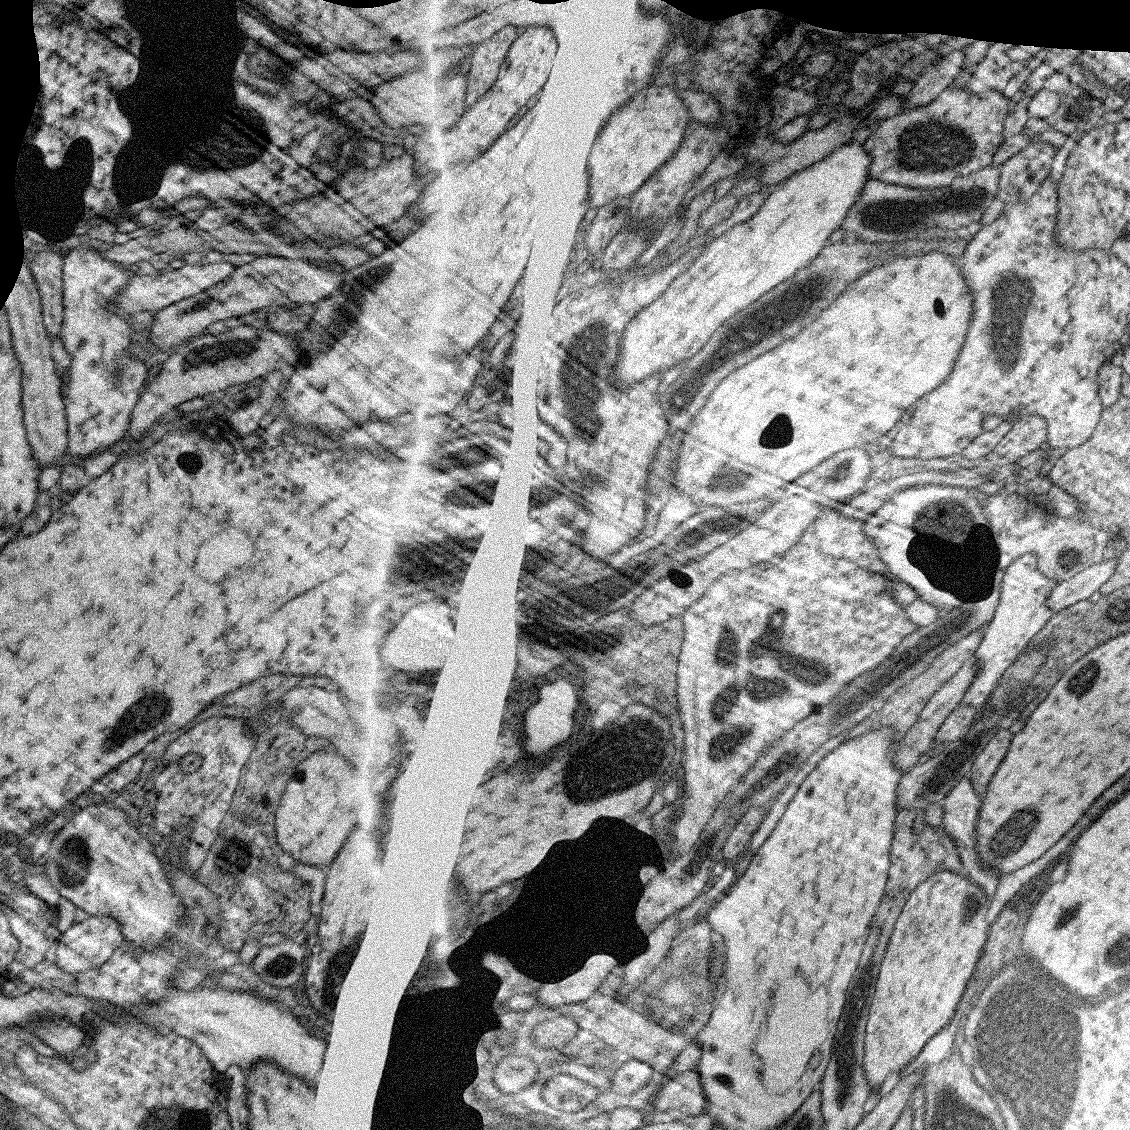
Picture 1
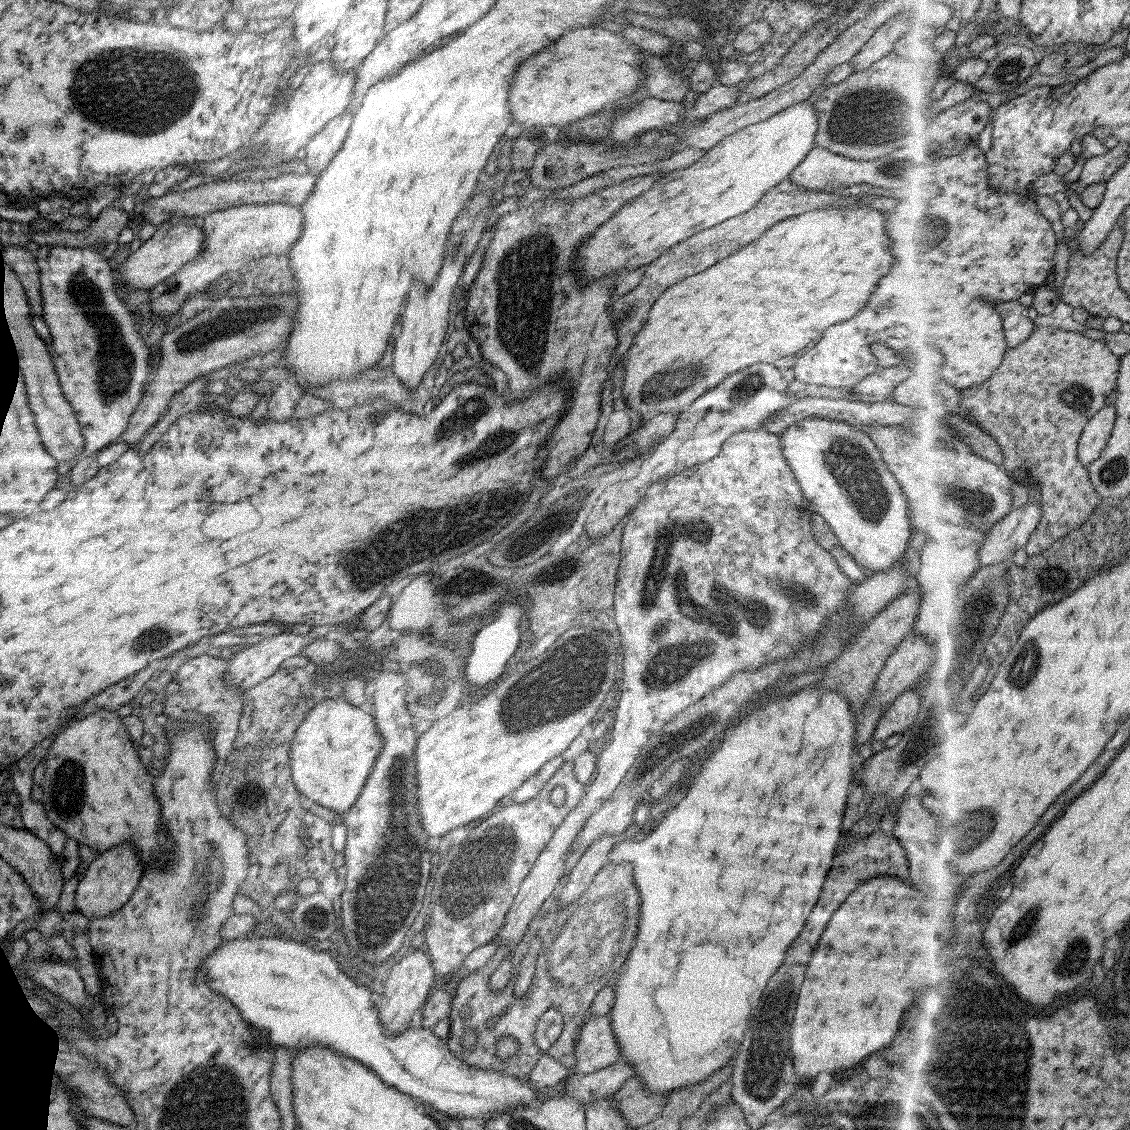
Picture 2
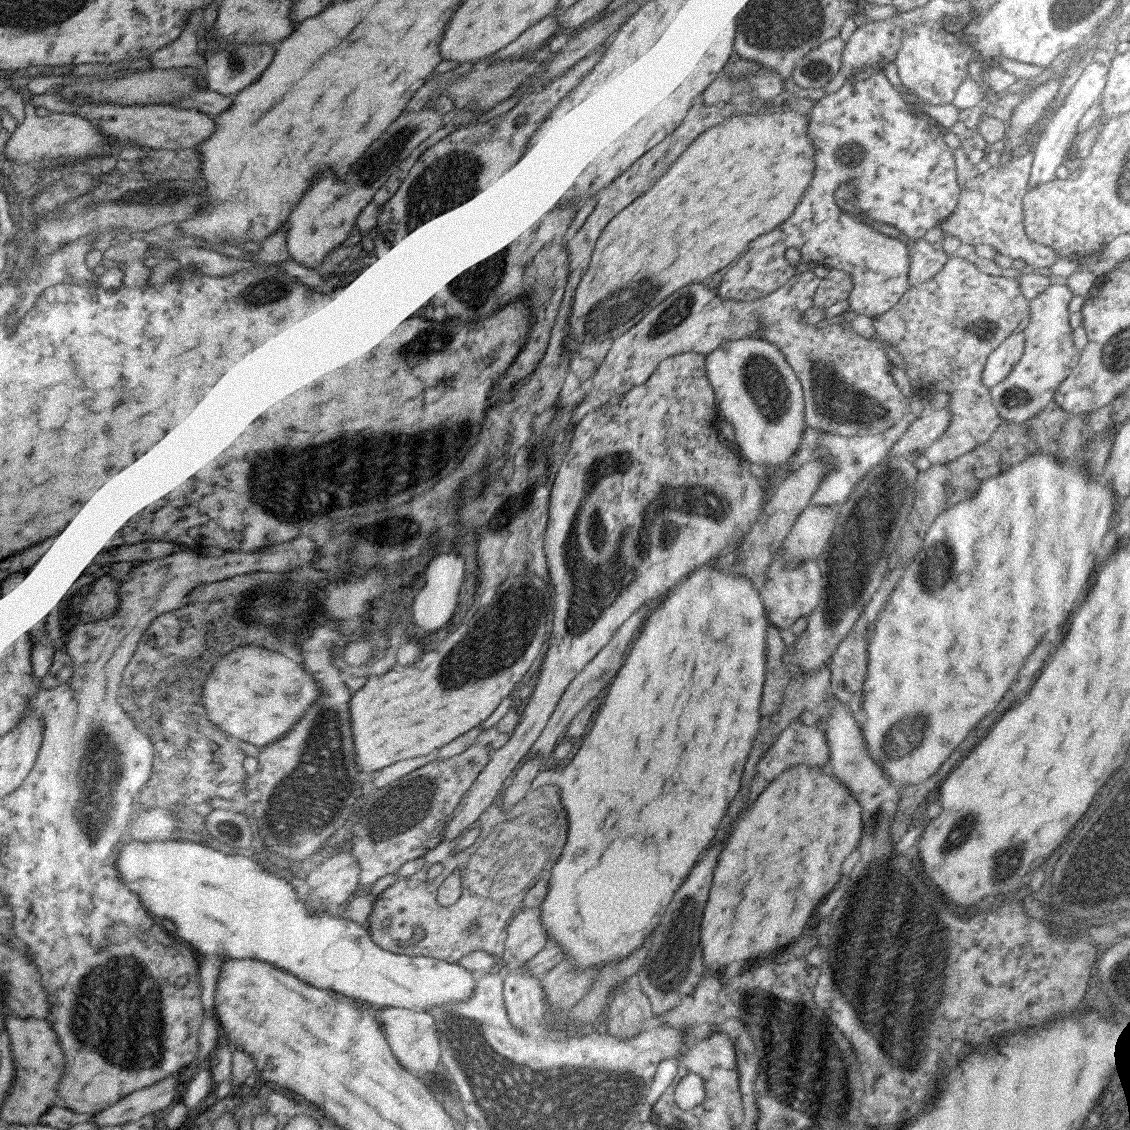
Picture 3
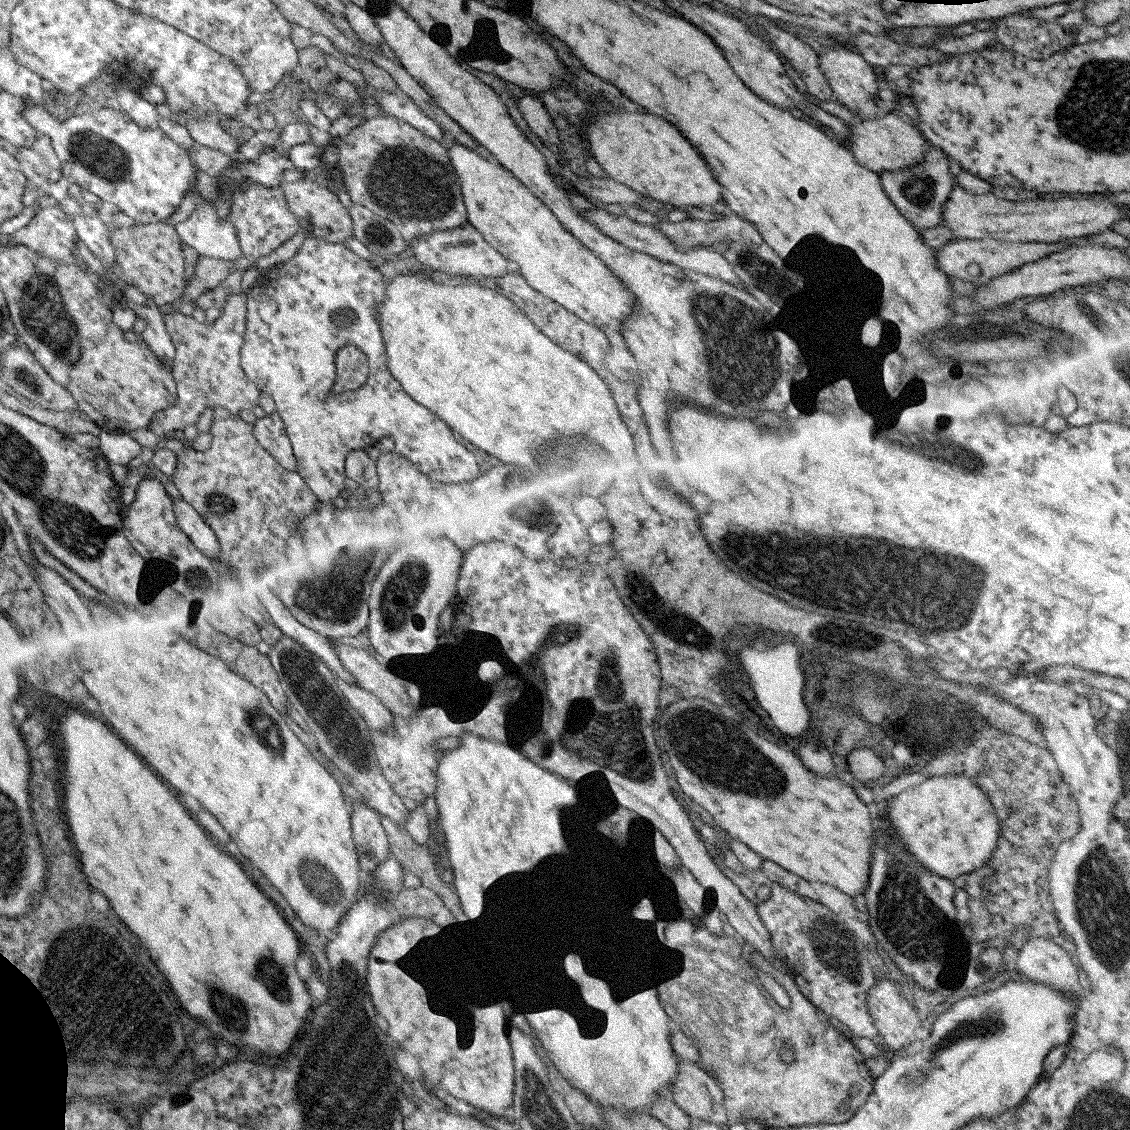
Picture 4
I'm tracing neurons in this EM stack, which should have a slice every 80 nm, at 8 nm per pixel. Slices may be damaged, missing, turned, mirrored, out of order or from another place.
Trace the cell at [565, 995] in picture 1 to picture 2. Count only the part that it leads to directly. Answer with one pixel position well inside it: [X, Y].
[707, 566]

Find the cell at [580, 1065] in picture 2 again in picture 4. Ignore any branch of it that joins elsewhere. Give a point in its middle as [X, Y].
[698, 1095]

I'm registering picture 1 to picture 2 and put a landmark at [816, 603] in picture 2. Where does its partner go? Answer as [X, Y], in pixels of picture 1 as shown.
[885, 654]

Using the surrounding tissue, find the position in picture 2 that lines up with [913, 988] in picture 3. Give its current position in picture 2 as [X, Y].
[994, 1079]

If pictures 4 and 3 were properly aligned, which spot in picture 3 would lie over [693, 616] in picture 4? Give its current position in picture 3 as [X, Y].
[514, 485]

